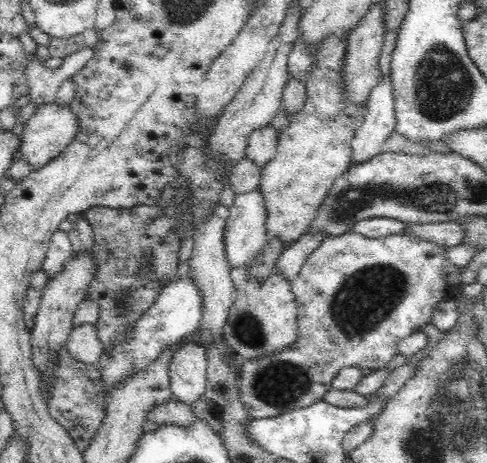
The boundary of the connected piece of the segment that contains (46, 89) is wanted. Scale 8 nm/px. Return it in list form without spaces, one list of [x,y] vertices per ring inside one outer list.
[[[27,30],[19,33],[17,37],[29,57],[24,72],[27,77],[29,103],[37,104],[37,109],[53,102],[58,104],[59,109],[70,106],[76,89],[71,77],[93,57],[92,49],[85,47],[82,54],[66,56],[63,65],[59,69],[51,71],[42,67],[39,59],[33,59],[38,44],[31,38]]]

